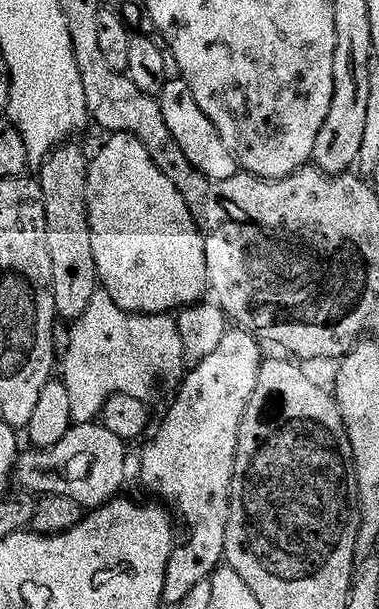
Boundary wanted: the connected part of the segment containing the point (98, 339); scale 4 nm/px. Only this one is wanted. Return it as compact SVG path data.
M98 291L94 295L94 299L90 301L90 307L86 309L86 315L82 315L82 319L76 321L71 326L72 334L70 335L70 352L66 359L62 362L62 380L66 391L70 391L70 415L73 422L78 425L93 424L103 414L106 403L114 395L121 393L122 395L134 395L135 397L151 398L151 393L155 391L159 385L179 386L186 376L186 362L184 360L184 352L182 351L182 335L178 335L178 323L176 317L167 313L127 313L122 307L118 307L118 303L114 303L114 299L110 299L110 295L106 291Z

